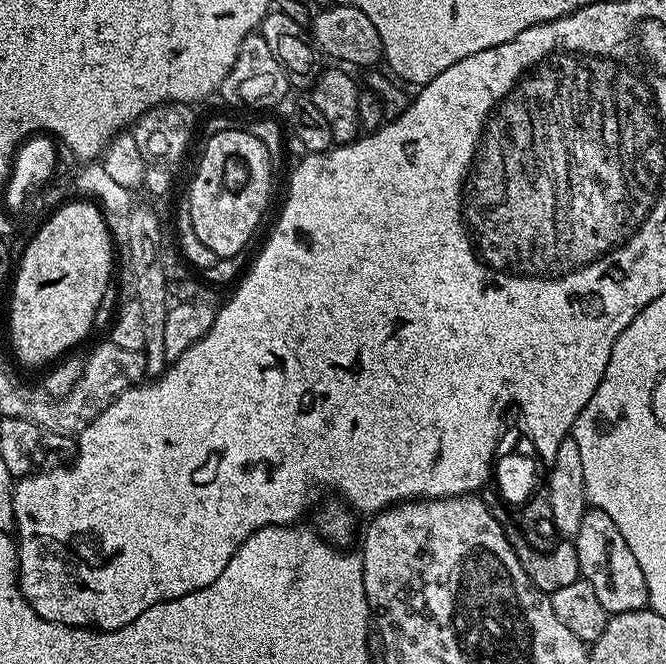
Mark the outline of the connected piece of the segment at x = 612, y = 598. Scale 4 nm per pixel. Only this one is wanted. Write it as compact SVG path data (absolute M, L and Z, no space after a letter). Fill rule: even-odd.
M595 506L584 509L582 526L578 526L578 534L574 538L578 566L583 580L594 586L594 595L609 614L618 612L639 612L650 604L650 593L646 590L646 578L642 574L642 566L638 566L638 558L630 554L630 546L626 546L626 538L608 512L598 510Z

